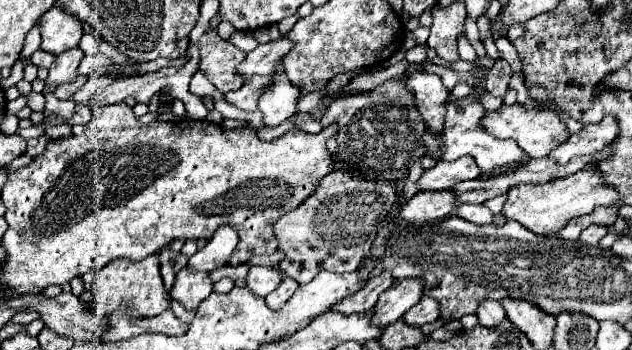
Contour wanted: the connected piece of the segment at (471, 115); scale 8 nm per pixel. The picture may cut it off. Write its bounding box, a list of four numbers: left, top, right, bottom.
[423,97,527,173]

